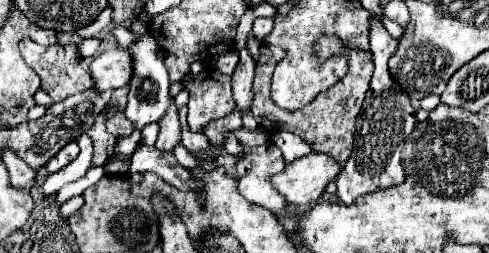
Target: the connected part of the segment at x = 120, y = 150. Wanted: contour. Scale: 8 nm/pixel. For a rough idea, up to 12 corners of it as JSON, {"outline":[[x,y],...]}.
{"outline":[[143,34],[133,60],[125,116],[135,124],[115,158],[129,158],[145,124],[169,102],[169,76],[157,40]]}

